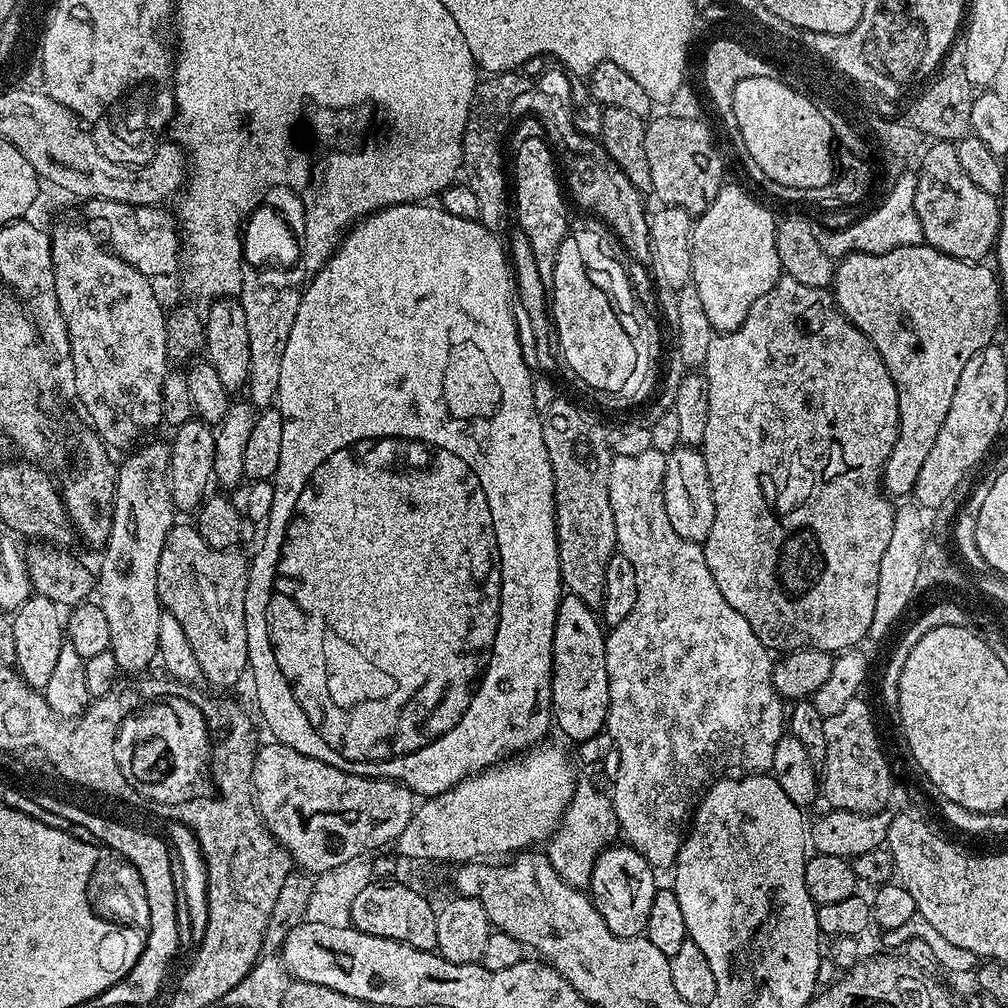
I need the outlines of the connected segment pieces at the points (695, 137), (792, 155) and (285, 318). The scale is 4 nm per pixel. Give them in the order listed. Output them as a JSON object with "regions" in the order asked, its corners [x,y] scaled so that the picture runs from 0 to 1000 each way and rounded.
{"regions":[[[[653,115],[644,118],[639,128],[647,190],[656,203],[679,206],[688,212],[699,210],[720,182],[706,131],[696,120],[683,115]]],[[[741,79],[733,83],[730,93],[730,131],[742,155],[747,159],[749,170],[758,167],[762,175],[778,179],[778,183],[817,183],[822,177],[821,169],[821,123],[811,115],[806,103],[787,95],[783,87],[777,87],[766,79]]],[[[248,266],[239,275],[236,298],[244,312],[246,337],[248,337],[248,365],[245,379],[247,400],[256,407],[269,404],[274,396],[280,355],[283,353],[285,336],[296,312],[299,289],[293,284],[290,271],[282,266]]]]}

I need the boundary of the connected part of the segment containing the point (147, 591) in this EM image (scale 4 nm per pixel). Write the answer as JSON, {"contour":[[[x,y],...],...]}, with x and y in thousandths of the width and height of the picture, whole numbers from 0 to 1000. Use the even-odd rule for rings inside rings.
{"contour":[[[147,438],[142,441],[138,446],[132,447],[131,452],[122,461],[118,461],[115,469],[115,497],[111,500],[111,521],[109,522],[109,534],[106,540],[101,545],[101,551],[99,554],[99,566],[97,568],[97,574],[99,574],[99,592],[97,592],[97,598],[101,609],[105,609],[105,621],[109,621],[109,637],[107,638],[108,644],[113,649],[113,653],[117,653],[117,661],[120,668],[126,669],[126,667],[139,667],[135,669],[146,668],[147,662],[150,661],[151,655],[156,654],[156,647],[158,645],[158,613],[161,608],[161,600],[159,598],[159,590],[155,584],[155,574],[157,573],[157,567],[155,561],[157,559],[157,553],[159,551],[159,545],[163,539],[163,535],[167,533],[167,527],[173,523],[173,516],[171,516],[171,510],[173,510],[173,503],[171,493],[169,491],[169,480],[165,475],[165,469],[168,467],[168,441],[163,440],[151,440]]]}

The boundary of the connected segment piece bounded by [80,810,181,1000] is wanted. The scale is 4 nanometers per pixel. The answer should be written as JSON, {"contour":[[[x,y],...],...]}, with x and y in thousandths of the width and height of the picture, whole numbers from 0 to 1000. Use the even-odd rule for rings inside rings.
{"contour":[[[86,804],[79,810],[79,813],[83,813],[82,824],[96,838],[106,841],[108,845],[117,846],[122,853],[129,855],[129,859],[133,859],[140,872],[148,903],[147,925],[143,929],[141,946],[118,974],[103,983],[103,992],[148,992],[151,984],[158,984],[155,972],[165,972],[168,967],[167,955],[180,939],[175,897],[176,866],[173,864],[172,846],[162,832],[159,834],[151,825],[142,825],[142,820],[120,820],[116,816],[107,816],[105,808],[94,810],[91,804]]]}

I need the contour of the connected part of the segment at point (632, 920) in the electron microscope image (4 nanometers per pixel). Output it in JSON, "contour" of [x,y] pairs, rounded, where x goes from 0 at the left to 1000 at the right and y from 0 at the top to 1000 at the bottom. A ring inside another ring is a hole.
{"contour":[[[626,839],[611,840],[600,841],[591,852],[587,864],[585,892],[593,907],[597,907],[597,915],[605,919],[610,929],[625,931],[636,928],[642,922],[645,899],[649,896],[649,887],[653,880],[652,866],[647,858],[641,855],[641,851],[637,851],[637,847],[628,843]]]}

